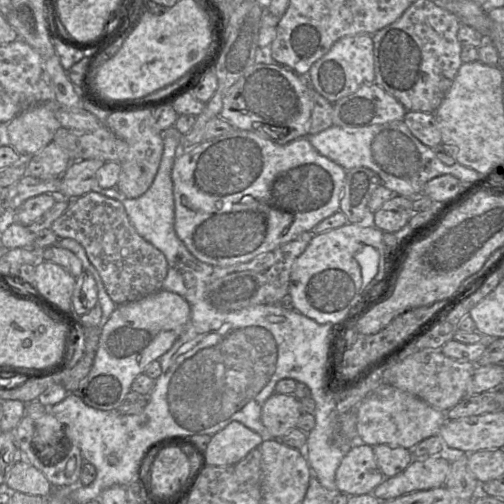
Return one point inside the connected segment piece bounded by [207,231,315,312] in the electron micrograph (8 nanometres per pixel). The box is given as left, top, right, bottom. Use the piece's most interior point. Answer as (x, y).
(265, 279)

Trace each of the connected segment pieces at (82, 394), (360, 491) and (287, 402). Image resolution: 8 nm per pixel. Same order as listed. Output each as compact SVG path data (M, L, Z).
M166 290L118 304L100 326L101 334L92 367L75 393L93 408L116 410L131 390L133 380L152 361L165 354L182 334L190 313L190 305L182 296Z
M358 441L347 451L335 475L337 490L348 496L372 494L384 478L373 447Z
M275 392L262 406L261 421L274 439L280 439L297 427L301 414L299 399Z

